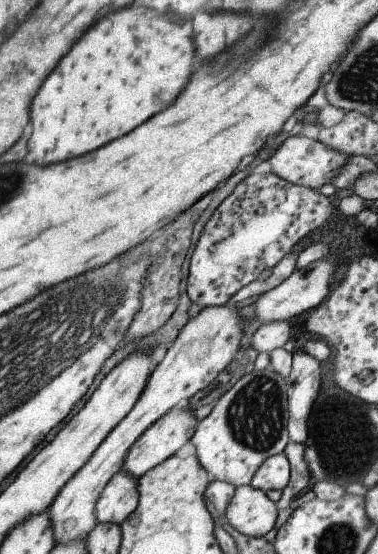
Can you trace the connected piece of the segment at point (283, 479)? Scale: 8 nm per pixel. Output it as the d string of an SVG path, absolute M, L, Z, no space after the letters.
M282 452L277 453L266 458L259 465L250 485L264 493L267 490L281 490L287 484L289 475L288 460Z

